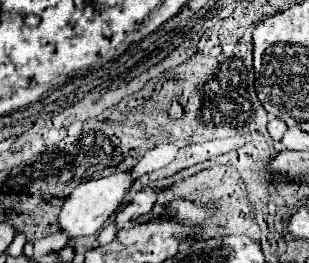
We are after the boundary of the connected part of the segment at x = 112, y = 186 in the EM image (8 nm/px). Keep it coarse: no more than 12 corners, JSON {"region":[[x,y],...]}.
{"region":[[131,173],[81,183],[65,199],[59,229],[97,233],[123,205]]}

